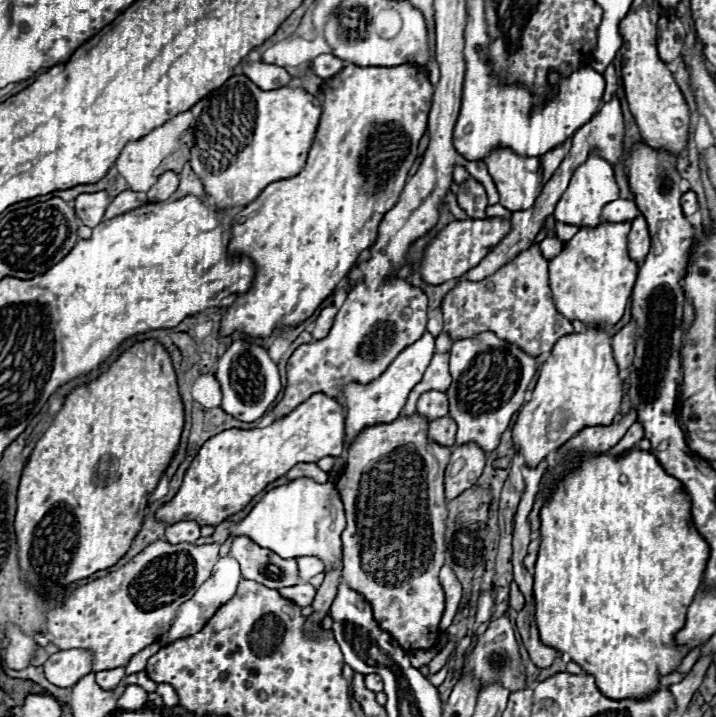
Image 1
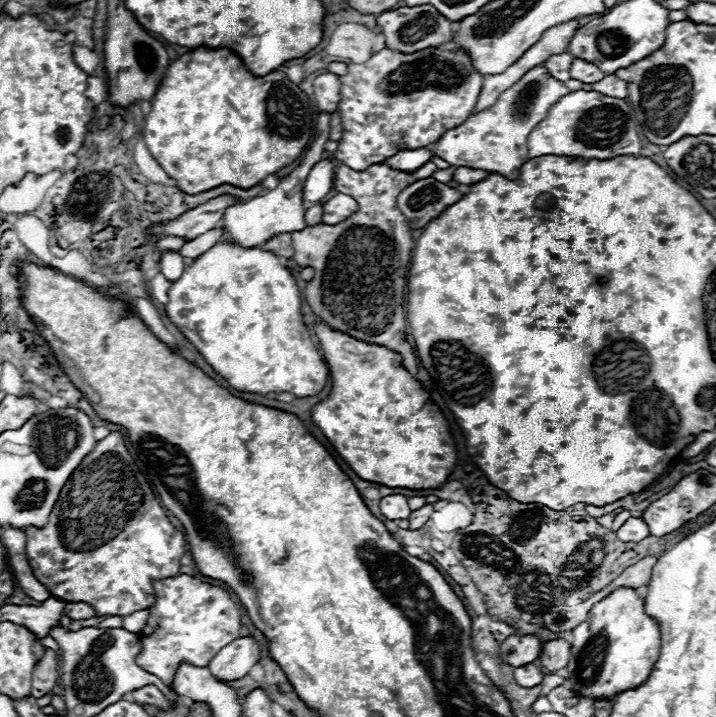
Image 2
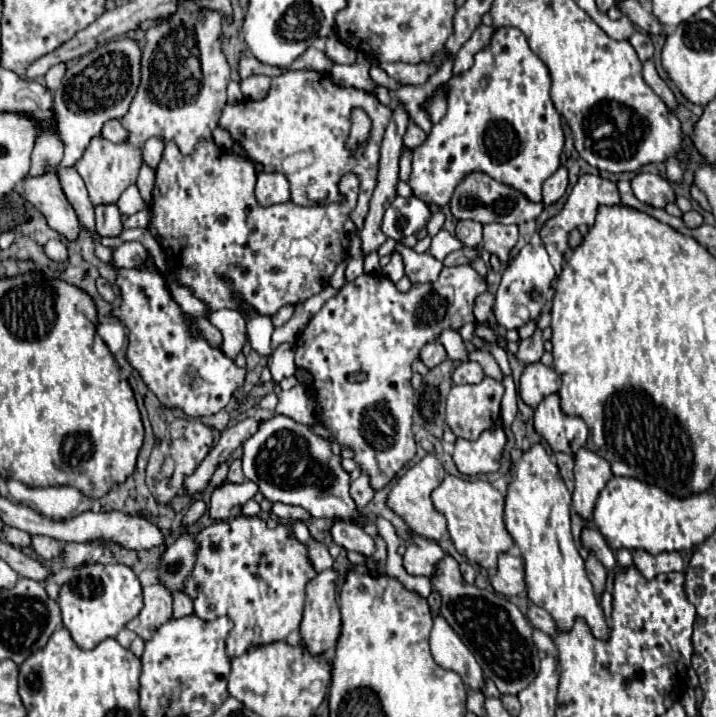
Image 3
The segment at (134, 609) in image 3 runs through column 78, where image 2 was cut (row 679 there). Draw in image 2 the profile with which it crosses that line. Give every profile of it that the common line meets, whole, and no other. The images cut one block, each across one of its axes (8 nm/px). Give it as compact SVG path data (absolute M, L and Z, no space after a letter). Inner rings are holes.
M618 588L612 594L608 594L604 600L594 604L592 610L588 612L588 618L572 630L572 636L574 636L572 658L566 666L566 670L568 670L570 678L574 678L578 682L578 692L592 700L596 700L596 698L612 700L616 694L640 686L642 682L646 682L646 678L652 670L652 664L660 656L658 624L650 616L644 614L644 602L638 600L636 590L630 590L630 588Z

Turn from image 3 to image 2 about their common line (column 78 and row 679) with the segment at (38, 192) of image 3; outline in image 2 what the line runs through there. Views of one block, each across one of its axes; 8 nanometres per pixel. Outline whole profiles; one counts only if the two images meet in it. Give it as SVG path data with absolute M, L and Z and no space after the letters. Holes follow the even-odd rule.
M244 636L244 638L236 638L234 642L230 642L228 646L224 646L208 664L208 670L224 680L236 680L242 678L250 672L250 668L254 664L258 664L260 660L260 646L252 636Z

